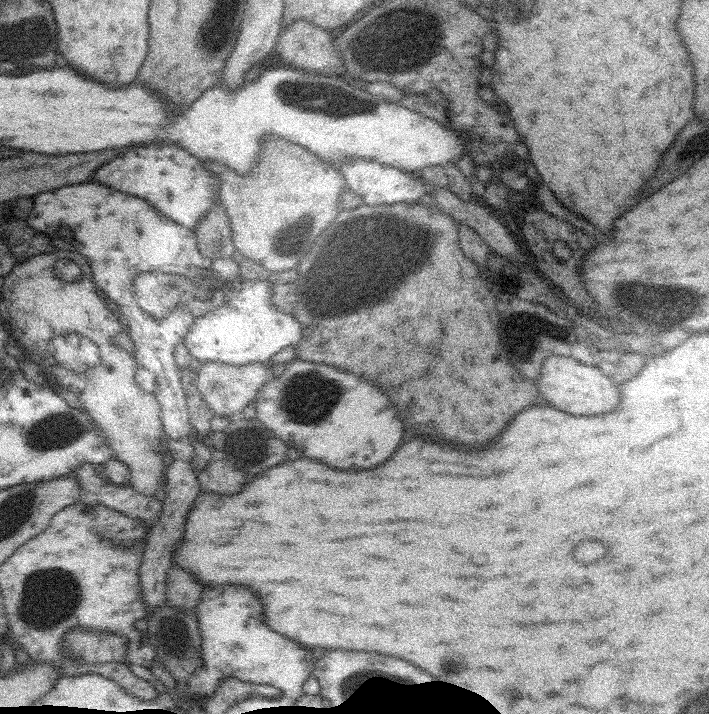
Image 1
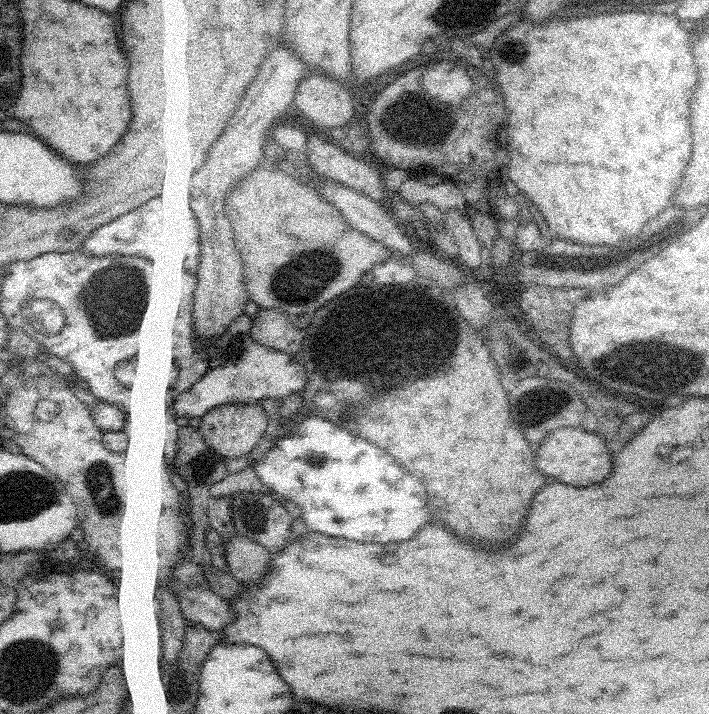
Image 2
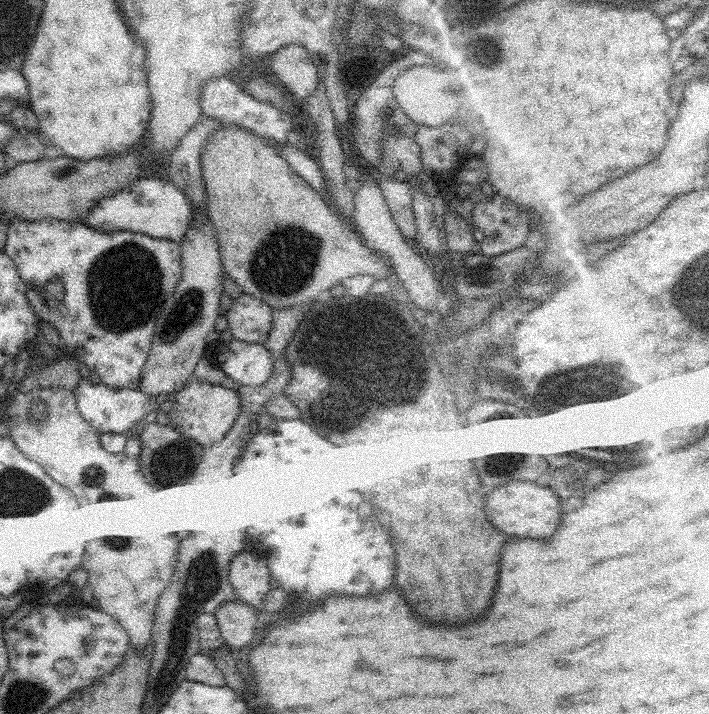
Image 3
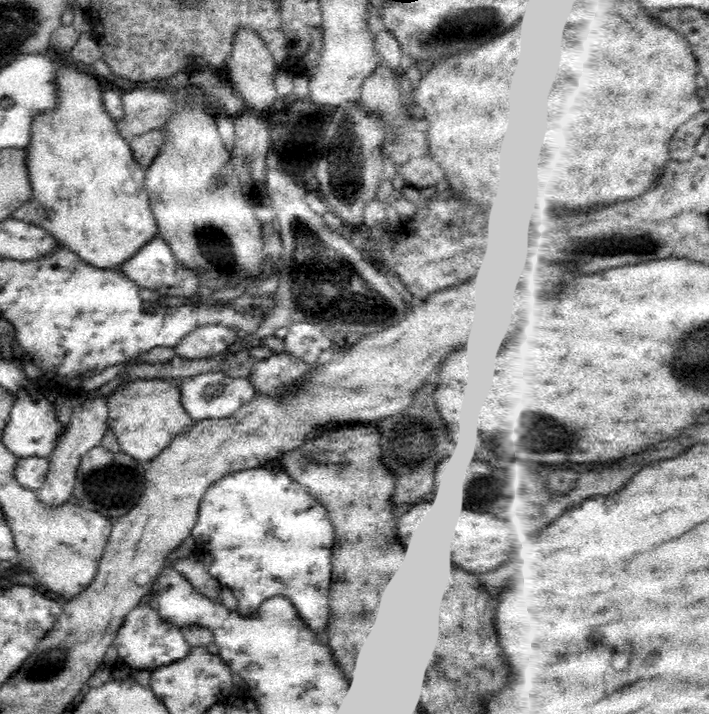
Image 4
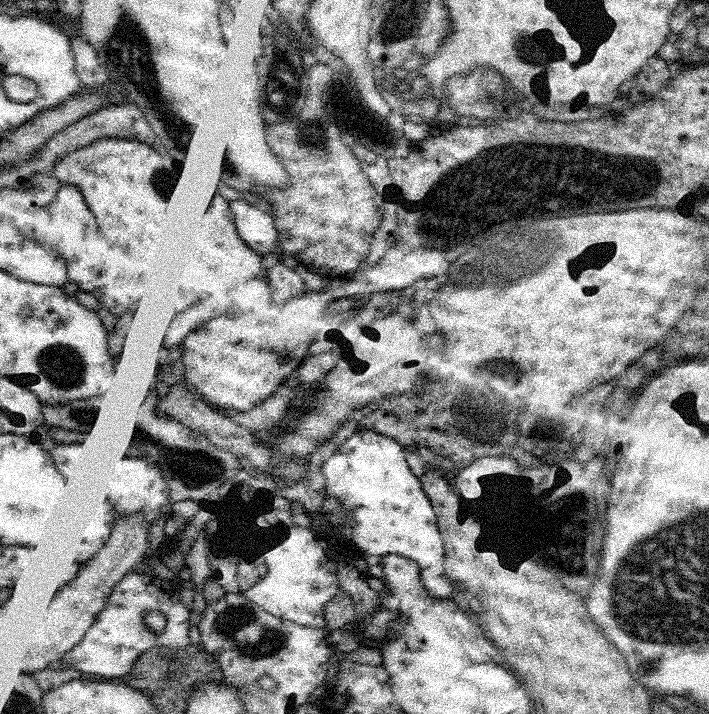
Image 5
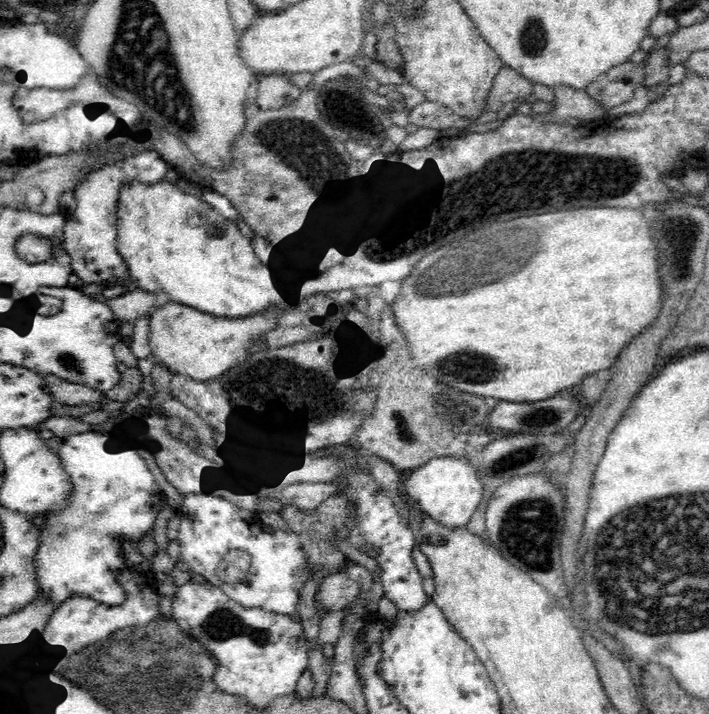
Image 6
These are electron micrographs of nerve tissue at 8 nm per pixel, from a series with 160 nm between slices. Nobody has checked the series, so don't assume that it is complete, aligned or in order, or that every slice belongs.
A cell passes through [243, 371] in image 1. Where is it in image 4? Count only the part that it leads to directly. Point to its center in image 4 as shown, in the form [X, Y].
[145, 427]

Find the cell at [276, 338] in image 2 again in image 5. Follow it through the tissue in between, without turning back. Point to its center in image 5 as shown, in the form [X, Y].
[286, 283]

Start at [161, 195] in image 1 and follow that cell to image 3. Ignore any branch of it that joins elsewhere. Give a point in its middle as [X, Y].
[156, 207]

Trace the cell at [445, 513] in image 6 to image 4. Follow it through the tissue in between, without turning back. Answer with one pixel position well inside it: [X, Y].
[472, 541]

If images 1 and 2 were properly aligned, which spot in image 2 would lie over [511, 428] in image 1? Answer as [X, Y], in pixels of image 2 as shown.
[527, 499]

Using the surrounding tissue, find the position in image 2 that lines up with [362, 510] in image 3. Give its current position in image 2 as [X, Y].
[395, 465]

